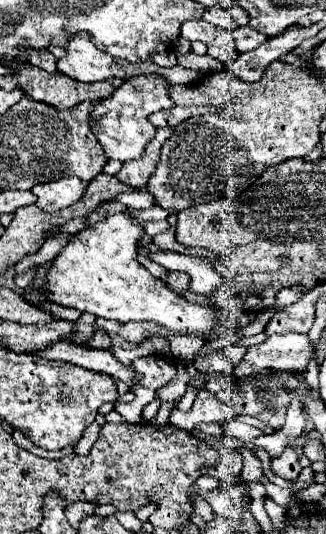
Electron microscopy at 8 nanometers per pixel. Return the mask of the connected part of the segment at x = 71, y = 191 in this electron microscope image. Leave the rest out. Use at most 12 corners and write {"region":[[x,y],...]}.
{"region":[[79,178],[37,184],[39,208],[55,212],[77,202],[87,184]]}

